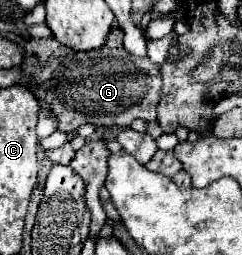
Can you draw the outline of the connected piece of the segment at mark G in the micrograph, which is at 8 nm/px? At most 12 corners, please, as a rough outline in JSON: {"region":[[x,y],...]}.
{"region":[[120,29],[88,53],[24,43],[24,73],[70,133],[156,121],[160,65]]}

